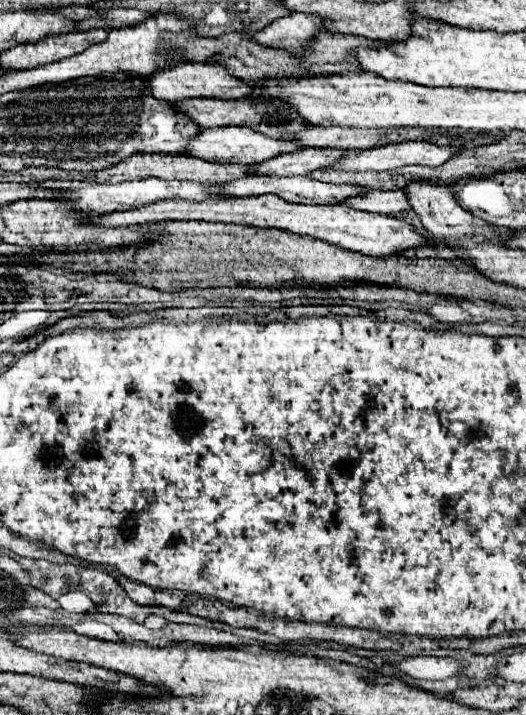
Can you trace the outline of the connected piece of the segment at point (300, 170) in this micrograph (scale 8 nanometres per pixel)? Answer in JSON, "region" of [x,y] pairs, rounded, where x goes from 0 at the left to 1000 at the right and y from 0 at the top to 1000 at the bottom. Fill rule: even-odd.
{"region":[[[580,208],[557,217],[519,220],[504,228],[481,231],[481,245],[511,245],[511,248],[549,248],[549,245],[587,245],[603,236],[614,236],[633,225],[633,220],[648,220],[644,208]]]}

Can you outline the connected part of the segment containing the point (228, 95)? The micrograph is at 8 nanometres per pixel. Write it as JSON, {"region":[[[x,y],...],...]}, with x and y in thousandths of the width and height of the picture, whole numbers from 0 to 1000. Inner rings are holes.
{"region":[[[348,88],[348,91],[333,91],[329,97],[310,97],[306,102],[291,102],[291,108],[283,110],[283,122],[291,136],[317,141],[317,144],[337,144],[348,138],[363,138],[363,136],[401,136],[401,138],[462,138],[473,136],[473,130],[481,127],[473,116],[439,108],[428,94],[420,91],[375,91],[375,88]]]}

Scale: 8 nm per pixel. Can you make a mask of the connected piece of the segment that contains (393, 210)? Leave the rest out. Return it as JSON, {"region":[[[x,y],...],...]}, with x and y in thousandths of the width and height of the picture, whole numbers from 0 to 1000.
{"region":[[[698,267],[686,276],[663,276],[656,287],[702,298],[732,298],[732,301],[755,301],[766,292],[781,290],[766,267]]]}

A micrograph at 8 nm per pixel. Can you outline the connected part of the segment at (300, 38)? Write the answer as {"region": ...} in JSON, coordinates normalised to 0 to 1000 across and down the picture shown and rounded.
{"region":[[[553,18],[546,24],[530,24],[500,43],[485,46],[481,55],[500,66],[542,69],[549,74],[576,74],[584,57],[614,41],[614,32],[599,21]]]}

